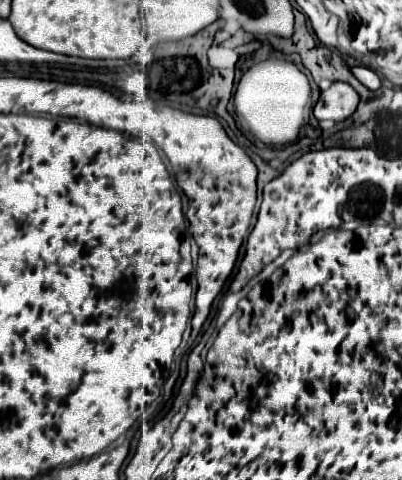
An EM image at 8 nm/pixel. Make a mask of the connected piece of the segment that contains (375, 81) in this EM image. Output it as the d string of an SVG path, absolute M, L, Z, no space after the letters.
M349 67L351 69L351 73L363 83L363 85L367 85L369 89L379 89L379 85L381 85L381 81L379 81L379 77L377 77L377 73L375 71L371 71L369 67Z

